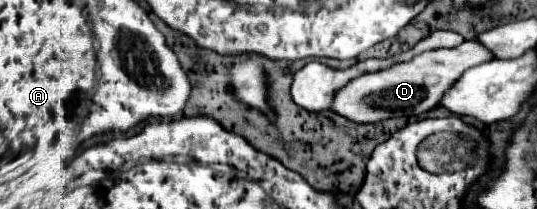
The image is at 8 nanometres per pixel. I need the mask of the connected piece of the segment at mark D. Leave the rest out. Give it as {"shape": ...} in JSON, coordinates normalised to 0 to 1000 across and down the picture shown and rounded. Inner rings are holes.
{"shape":[[[873,191],[855,211],[851,230],[821,230],[821,239],[803,239],[773,268],[765,297],[736,306],[721,335],[695,344],[695,354],[676,354],[661,383],[654,383],[642,421],[635,421],[624,459],[624,488],[616,507],[620,536],[657,574],[657,584],[706,584],[717,565],[732,555],[765,555],[765,545],[784,545],[814,507],[832,440],[840,402],[847,402],[851,373],[862,364],[873,325],[911,297],[922,268],[914,268],[914,239],[899,220],[892,191]]]}

